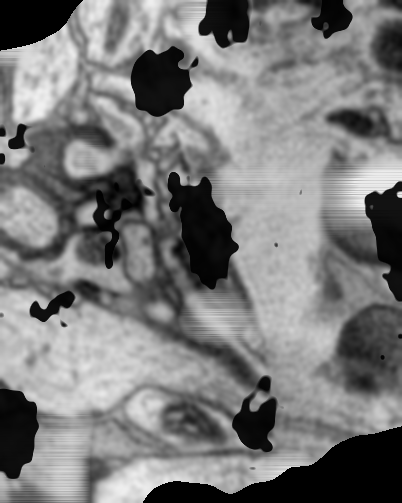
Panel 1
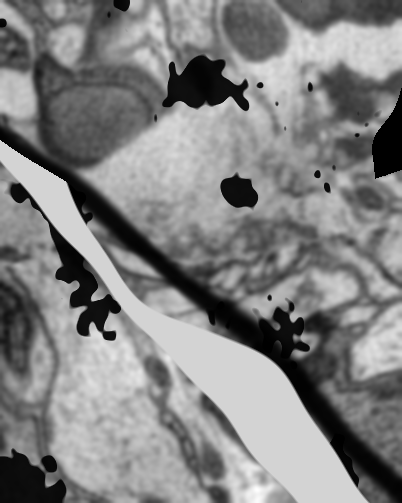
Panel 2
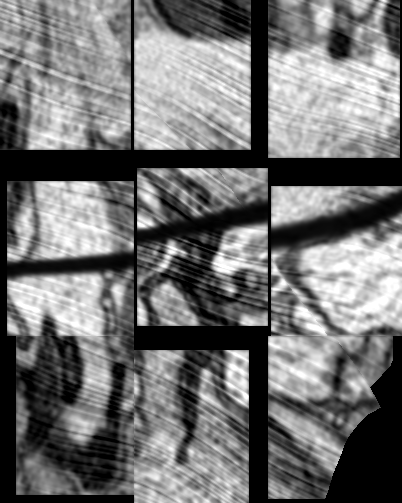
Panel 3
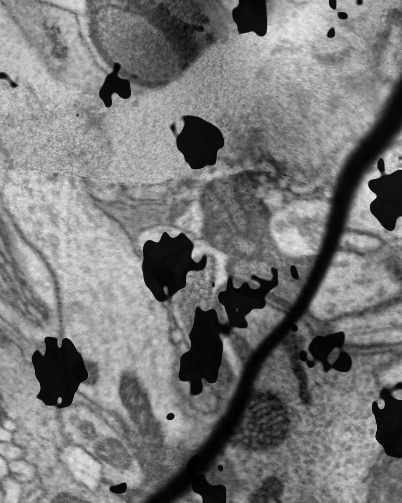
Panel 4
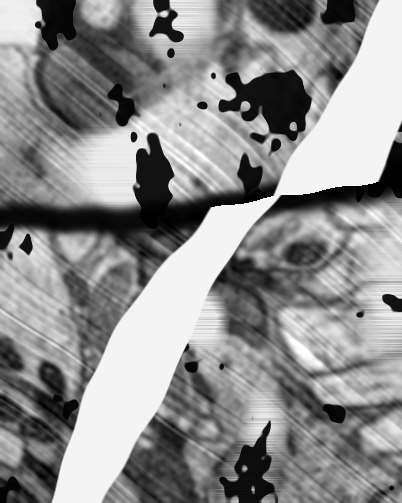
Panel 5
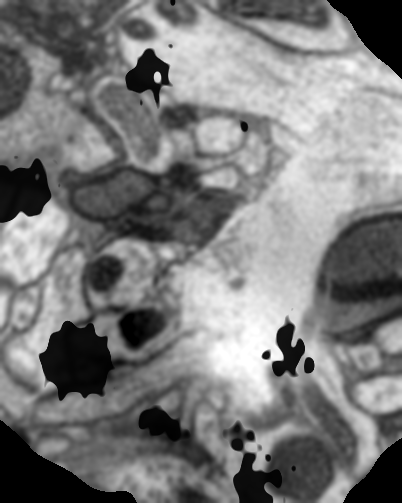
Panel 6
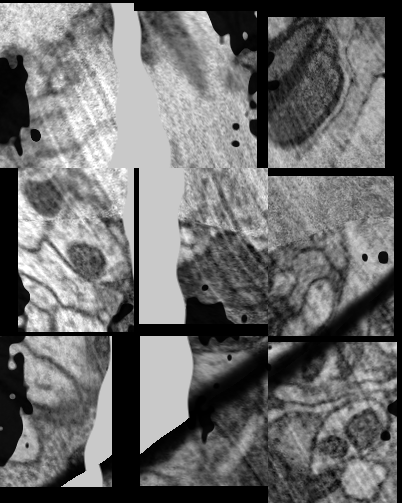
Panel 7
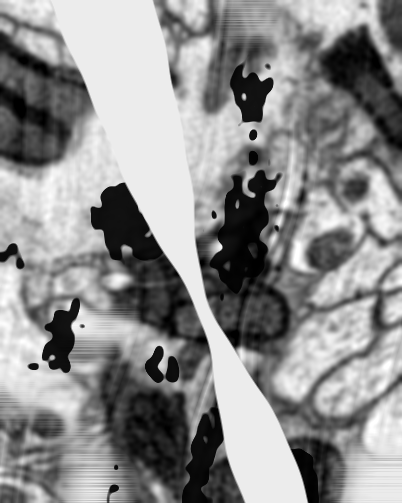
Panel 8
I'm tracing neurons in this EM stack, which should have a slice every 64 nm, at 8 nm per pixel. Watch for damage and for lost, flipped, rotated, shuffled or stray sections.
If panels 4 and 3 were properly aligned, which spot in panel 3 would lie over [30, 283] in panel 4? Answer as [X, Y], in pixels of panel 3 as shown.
[11, 212]

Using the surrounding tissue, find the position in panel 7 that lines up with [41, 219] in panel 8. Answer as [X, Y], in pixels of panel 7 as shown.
[315, 187]

